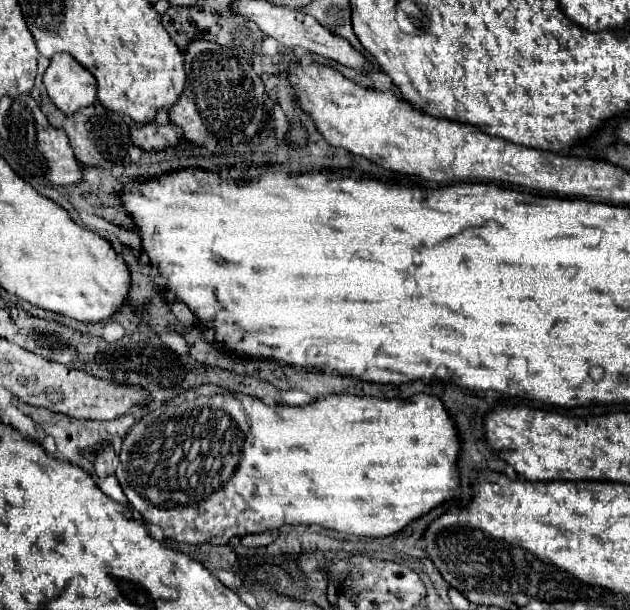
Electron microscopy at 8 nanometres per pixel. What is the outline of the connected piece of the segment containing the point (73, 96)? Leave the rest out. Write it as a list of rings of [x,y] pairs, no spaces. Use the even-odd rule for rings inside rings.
[[[59,53],[51,57],[51,65],[43,77],[45,89],[59,111],[65,115],[97,101],[97,81],[71,55]]]

